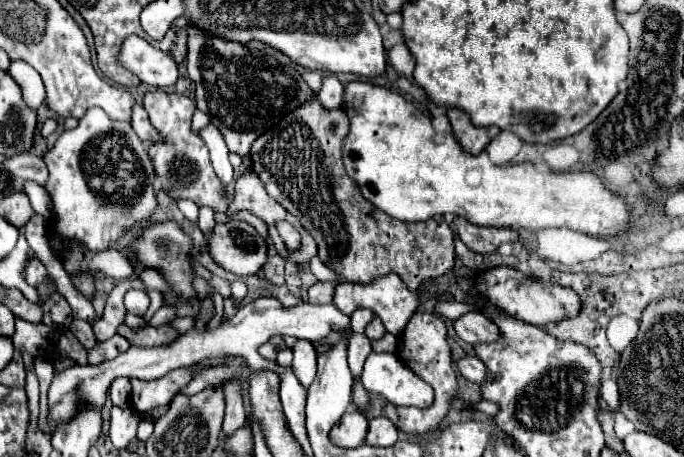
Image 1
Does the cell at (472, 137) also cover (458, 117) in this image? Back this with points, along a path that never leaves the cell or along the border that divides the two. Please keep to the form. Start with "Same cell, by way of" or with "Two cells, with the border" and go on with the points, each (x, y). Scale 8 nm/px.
Same cell, by way of (467, 127)

